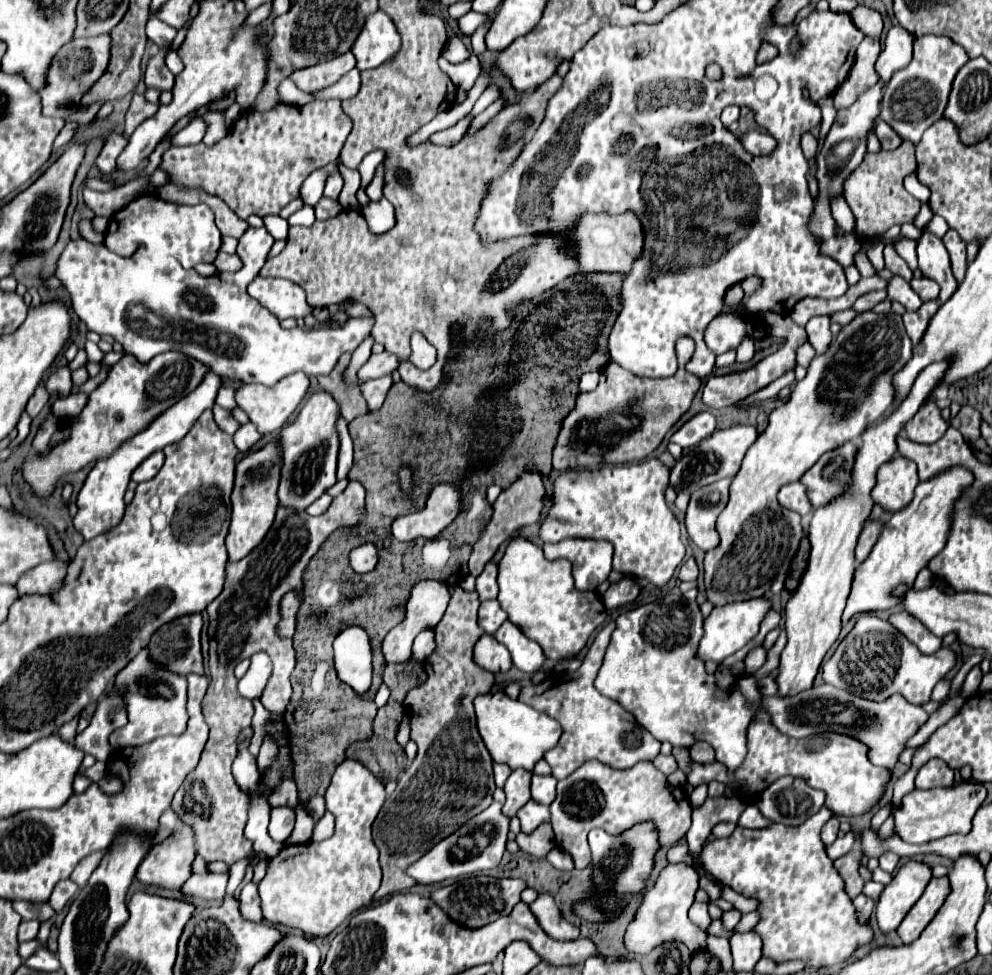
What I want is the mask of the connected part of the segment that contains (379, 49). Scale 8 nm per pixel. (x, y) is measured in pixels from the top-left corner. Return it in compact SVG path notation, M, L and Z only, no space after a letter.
M376 11L366 17L360 35L352 45L356 57L356 69L374 69L390 59L400 47L400 35L392 19L384 11Z

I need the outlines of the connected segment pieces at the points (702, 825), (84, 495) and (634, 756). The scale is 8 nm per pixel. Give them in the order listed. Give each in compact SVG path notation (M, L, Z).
M708 797L706 803L692 813L692 827L686 835L690 851L694 855L698 855L702 851L702 845L710 837L712 827L716 823L720 823L720 821L738 823L744 807L746 805L742 801L738 801L736 797L732 797L732 799L710 799Z
M210 371L204 377L204 381L190 395L186 395L184 399L180 399L178 403L168 407L164 413L160 413L144 431L126 439L108 459L96 461L96 465L88 473L78 497L76 497L78 511L74 515L74 527L84 535L84 539L94 539L96 535L108 531L108 527L114 527L118 523L118 519L122 519L124 507L126 507L124 491L128 487L134 467L140 465L148 455L152 455L152 451L164 449L168 443L176 443L178 439L182 439L188 433L188 429L192 427L192 423L202 415L202 411L210 409L214 405L214 397L218 393L220 383L222 383L220 377Z
M610 621L606 627L600 629L600 633L596 635L596 639L592 641L586 653L586 661L582 661L582 665L574 675L544 679L540 685L528 685L520 689L518 699L522 703L534 707L540 713L550 715L564 729L560 743L552 751L548 751L548 755L544 755L544 759L552 767L552 775L558 781L566 779L584 761L590 759L596 759L616 769L628 769L640 761L652 761L660 753L660 741L652 739L652 735L644 731L644 727L640 727L628 711L624 711L616 701L600 695L592 685L602 667L602 659L612 631L614 631L614 621Z

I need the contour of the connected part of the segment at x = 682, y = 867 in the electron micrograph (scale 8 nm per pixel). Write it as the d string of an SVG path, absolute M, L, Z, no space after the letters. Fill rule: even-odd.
M678 863L678 865L668 865L666 869L662 869L654 887L646 893L644 903L640 905L640 909L636 913L636 919L628 925L628 931L626 931L626 937L624 937L626 949L630 953L646 955L654 947L676 939L676 941L684 943L690 949L690 953L704 951L708 935L688 919L688 909L694 903L696 891L698 891L698 871L696 871L696 867L692 867L688 863Z

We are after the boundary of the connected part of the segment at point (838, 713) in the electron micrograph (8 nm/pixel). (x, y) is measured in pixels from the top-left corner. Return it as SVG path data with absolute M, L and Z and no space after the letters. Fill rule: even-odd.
M828 683L814 685L806 691L788 697L762 697L760 707L770 715L770 723L782 735L794 739L828 731L848 735L868 747L870 763L886 767L888 771L894 769L906 739L912 737L918 731L918 727L928 721L928 713L922 707L908 703L900 695L890 695L884 701L866 701Z

